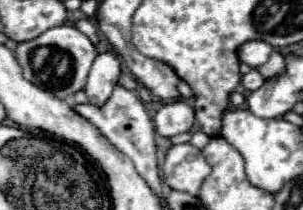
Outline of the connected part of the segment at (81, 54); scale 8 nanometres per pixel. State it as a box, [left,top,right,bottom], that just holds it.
[16,25,98,99]

